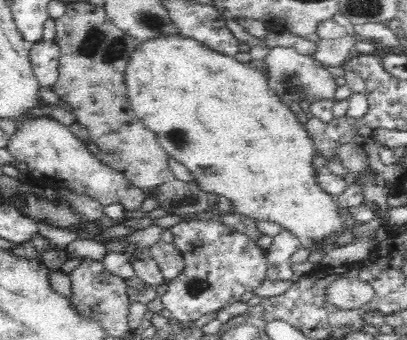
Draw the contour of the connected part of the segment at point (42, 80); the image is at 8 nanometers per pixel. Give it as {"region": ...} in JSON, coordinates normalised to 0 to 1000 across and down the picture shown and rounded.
{"region":[[[93,118],[71,144],[71,171],[98,256],[125,256],[143,226],[147,147],[135,118]]]}

